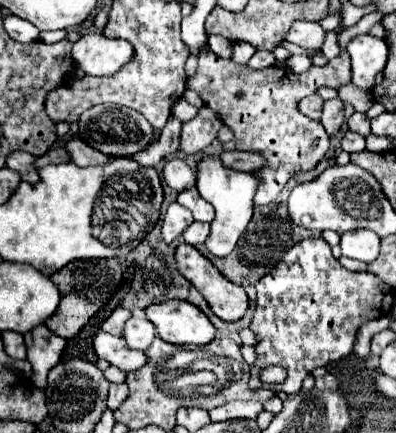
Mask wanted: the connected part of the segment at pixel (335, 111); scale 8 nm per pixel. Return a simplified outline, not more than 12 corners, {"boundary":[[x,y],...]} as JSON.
{"boundary":[[325,102],[321,124],[329,136],[343,124],[343,102]]}

